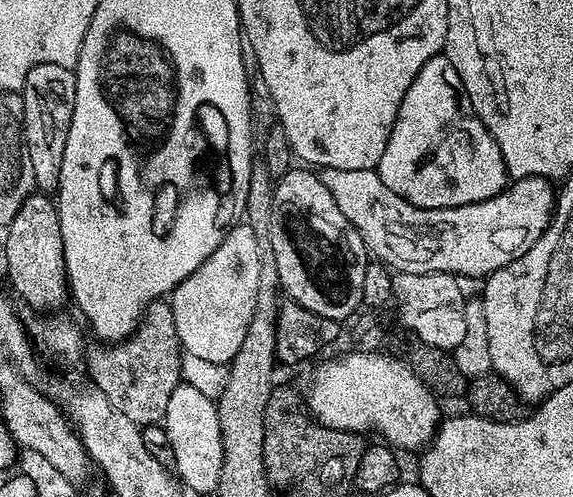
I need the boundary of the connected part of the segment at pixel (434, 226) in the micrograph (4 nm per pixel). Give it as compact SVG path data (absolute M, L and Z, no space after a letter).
M324 168L320 175L344 218L362 235L367 249L387 268L408 274L449 272L451 276L490 276L536 246L554 216L556 203L556 191L550 185L553 183L544 176L514 180L500 194L484 202L432 210L417 208L404 202L400 194L392 194L373 168Z

